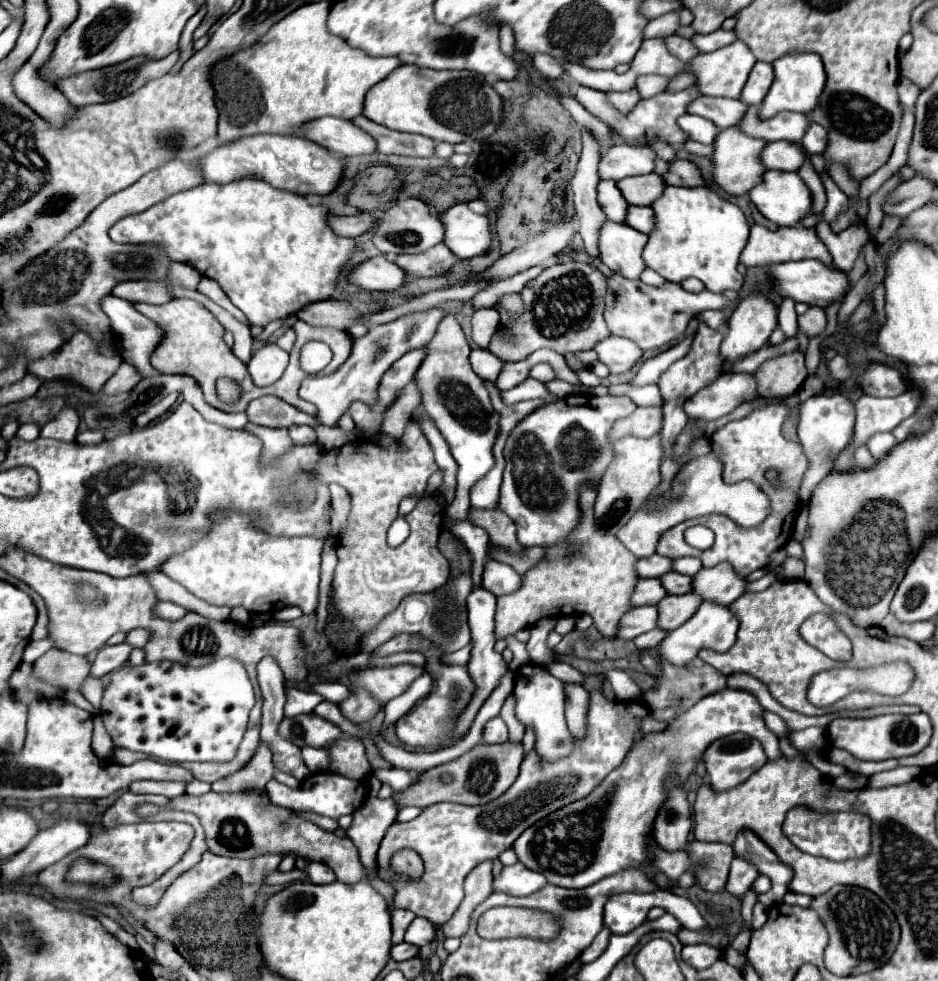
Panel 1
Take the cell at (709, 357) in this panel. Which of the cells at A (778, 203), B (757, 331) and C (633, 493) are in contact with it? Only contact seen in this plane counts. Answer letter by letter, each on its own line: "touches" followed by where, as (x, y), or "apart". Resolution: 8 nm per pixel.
A: apart
B: touches (718, 351)
C: touches (662, 445)

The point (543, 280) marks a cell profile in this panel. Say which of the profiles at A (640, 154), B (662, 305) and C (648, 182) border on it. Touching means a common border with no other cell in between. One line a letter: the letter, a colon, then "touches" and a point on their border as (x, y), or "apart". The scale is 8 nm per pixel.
A: apart
B: touches (605, 308)
C: apart

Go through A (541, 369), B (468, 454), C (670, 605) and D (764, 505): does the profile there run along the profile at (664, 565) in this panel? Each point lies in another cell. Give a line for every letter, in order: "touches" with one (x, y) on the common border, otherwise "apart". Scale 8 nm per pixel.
A: apart
B: apart
C: apart
D: touches (647, 556)

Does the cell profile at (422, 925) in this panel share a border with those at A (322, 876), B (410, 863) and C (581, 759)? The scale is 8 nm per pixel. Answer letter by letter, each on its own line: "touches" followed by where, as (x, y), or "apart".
A: apart
B: apart
C: touches (429, 919)

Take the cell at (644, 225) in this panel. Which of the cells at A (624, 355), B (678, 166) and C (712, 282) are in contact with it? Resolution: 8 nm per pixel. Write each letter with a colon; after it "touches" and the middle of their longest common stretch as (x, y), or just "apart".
A: apart
B: apart
C: touches (655, 219)

